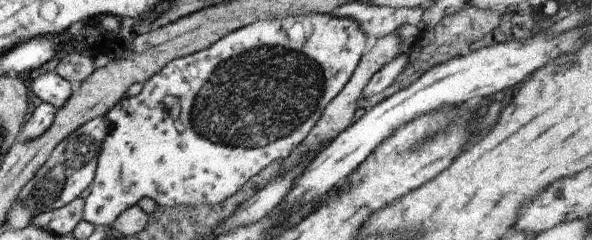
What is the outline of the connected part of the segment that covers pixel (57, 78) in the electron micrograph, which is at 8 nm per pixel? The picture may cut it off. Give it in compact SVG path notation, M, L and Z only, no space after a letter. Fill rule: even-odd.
M55 71L41 74L31 83L34 93L42 101L51 103L57 109L67 102L74 90L74 86Z

